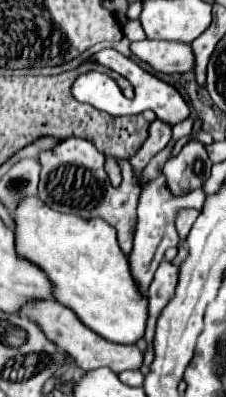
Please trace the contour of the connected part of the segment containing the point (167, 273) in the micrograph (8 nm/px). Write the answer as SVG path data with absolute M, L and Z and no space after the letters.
M162 261L154 275L150 291L148 291L148 325L146 325L146 333L144 333L144 337L148 341L148 351L144 355L144 367L142 367L144 373L148 371L148 367L152 363L152 337L154 337L156 319L158 319L160 311L166 307L166 303L172 299L176 283L178 283L178 267L170 265L168 261Z

